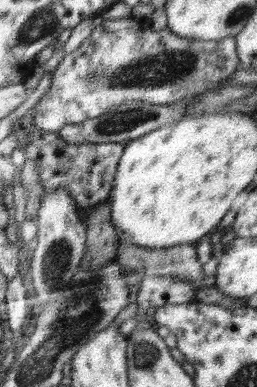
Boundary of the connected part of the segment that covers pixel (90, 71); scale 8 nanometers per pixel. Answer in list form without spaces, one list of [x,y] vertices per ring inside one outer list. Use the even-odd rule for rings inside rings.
[[[130,16],[121,20],[104,21],[79,46],[66,54],[53,72],[49,90],[34,104],[33,124],[45,132],[57,132],[65,125],[79,124],[90,118],[98,118],[115,105],[127,101],[149,102],[149,104],[171,104],[195,97],[229,79],[239,67],[235,37],[218,41],[204,41],[175,35],[169,28],[155,31],[151,26],[138,25]]]

